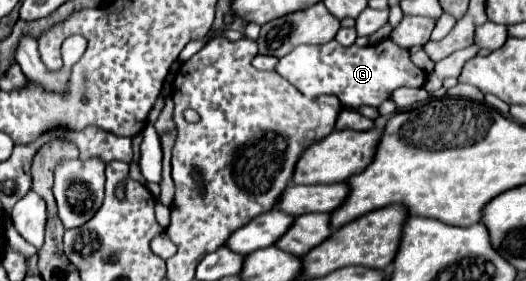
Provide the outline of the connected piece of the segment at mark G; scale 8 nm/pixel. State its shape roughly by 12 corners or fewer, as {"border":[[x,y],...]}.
{"border":[[390,38],[298,46],[276,72],[304,96],[380,106],[426,72]]}

